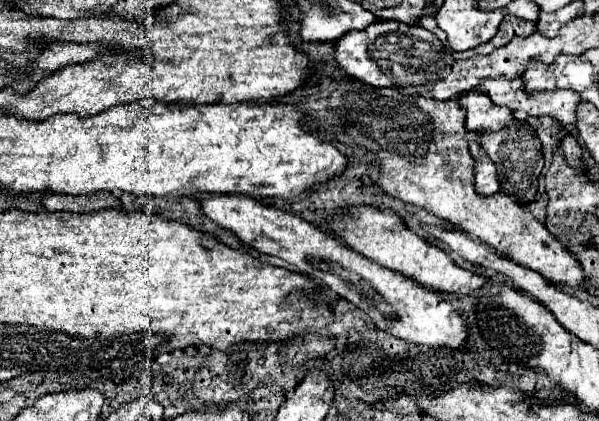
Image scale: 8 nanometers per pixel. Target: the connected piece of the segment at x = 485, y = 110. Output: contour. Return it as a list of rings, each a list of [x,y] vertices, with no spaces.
[[[470,90],[456,102],[466,110],[466,128],[472,132],[498,132],[512,120],[512,110],[496,106],[480,90]]]

